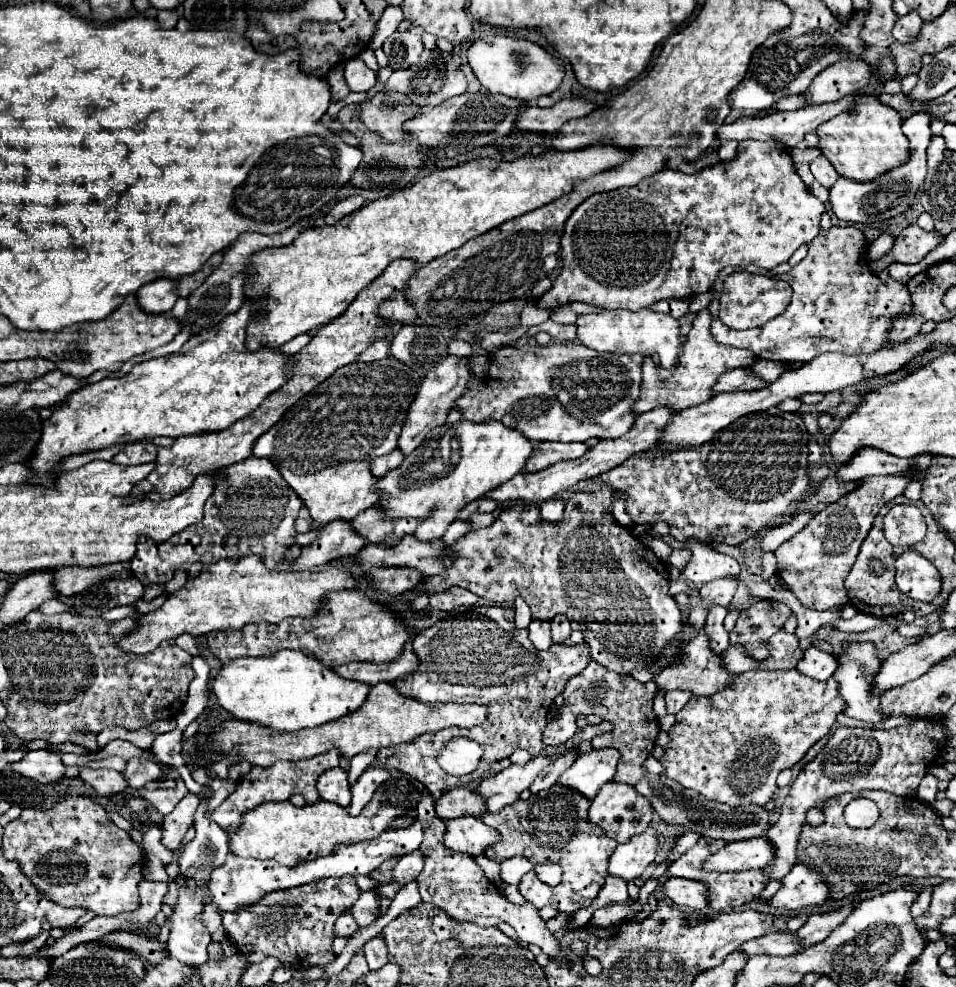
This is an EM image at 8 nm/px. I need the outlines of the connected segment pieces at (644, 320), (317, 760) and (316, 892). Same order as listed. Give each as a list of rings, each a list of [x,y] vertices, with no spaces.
[[[642,308],[636,312],[630,310],[604,310],[600,314],[584,314],[578,316],[578,340],[596,352],[612,352],[612,354],[642,354],[642,356],[660,356],[662,368],[672,368],[676,364],[676,356],[680,350],[678,330],[680,324],[670,314],[652,312],[650,308]]]
[[[330,750],[330,754],[318,754],[310,760],[274,762],[268,768],[254,766],[250,770],[250,774],[238,782],[236,790],[214,812],[206,812],[206,818],[214,820],[222,830],[228,830],[230,826],[234,826],[234,830],[238,830],[238,826],[242,822],[242,814],[246,810],[252,810],[254,806],[260,806],[262,802],[270,802],[270,800],[278,802],[278,800],[288,800],[292,794],[302,794],[306,798],[306,802],[314,804],[314,802],[318,802],[318,790],[316,790],[318,776],[328,768],[336,768],[338,762],[340,762],[338,754],[334,754],[334,750]]]
[[[324,878],[322,882],[270,892],[246,908],[224,914],[222,926],[226,936],[232,938],[238,952],[246,954],[250,964],[274,956],[290,968],[326,966],[336,958],[332,950],[334,922],[358,900],[358,896],[360,888],[354,878]]]

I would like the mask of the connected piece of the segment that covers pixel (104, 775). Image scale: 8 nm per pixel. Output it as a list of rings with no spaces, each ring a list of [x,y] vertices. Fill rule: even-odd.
[[[82,768],[80,778],[90,784],[100,796],[108,796],[108,794],[118,794],[124,792],[128,788],[128,782],[124,778],[124,774],[116,772],[116,770],[92,770],[92,768]]]

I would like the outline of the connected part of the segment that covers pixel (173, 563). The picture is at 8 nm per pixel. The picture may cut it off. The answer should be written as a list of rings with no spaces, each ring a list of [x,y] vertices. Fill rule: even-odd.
[[[250,456],[240,464],[224,468],[224,476],[214,482],[210,502],[204,506],[202,522],[182,530],[166,542],[140,536],[136,554],[130,560],[130,570],[142,584],[170,582],[174,568],[196,562],[212,564],[214,560],[234,560],[256,554],[268,568],[280,564],[286,550],[294,544],[294,520],[302,508],[302,500],[290,484],[284,482],[278,468],[268,458]]]

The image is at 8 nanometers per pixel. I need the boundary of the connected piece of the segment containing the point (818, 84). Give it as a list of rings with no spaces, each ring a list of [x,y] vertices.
[[[842,60],[822,70],[806,88],[806,106],[816,106],[824,102],[838,100],[860,88],[866,88],[870,80],[870,66],[862,60]]]

